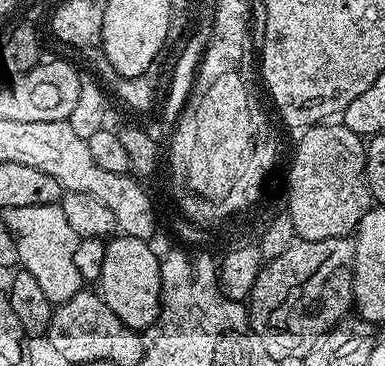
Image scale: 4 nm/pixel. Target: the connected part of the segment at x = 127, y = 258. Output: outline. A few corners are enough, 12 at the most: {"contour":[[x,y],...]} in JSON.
{"contour":[[147,240],[107,241],[100,299],[128,328],[160,313],[160,262]]}

